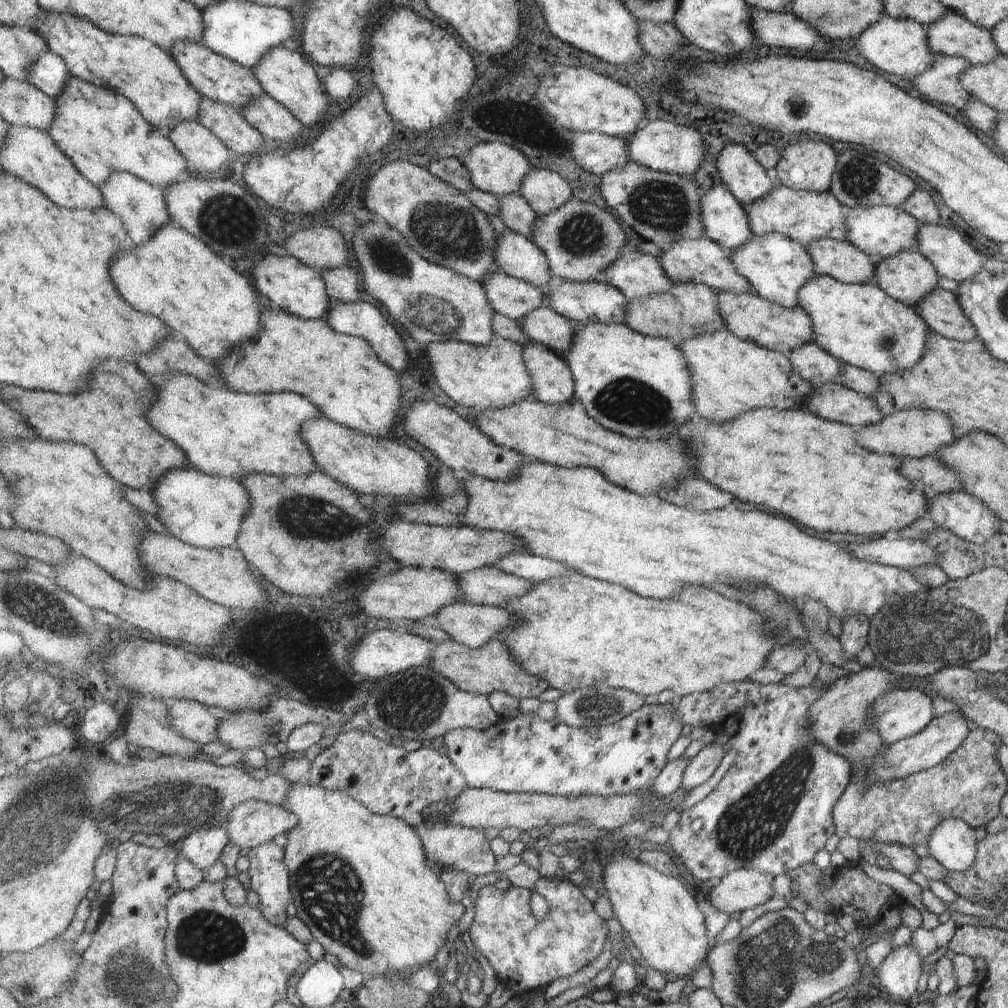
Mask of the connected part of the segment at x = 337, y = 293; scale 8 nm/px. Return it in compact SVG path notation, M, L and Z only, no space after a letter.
M351 268L323 269L320 271L325 281L327 294L335 301L361 301L361 280Z

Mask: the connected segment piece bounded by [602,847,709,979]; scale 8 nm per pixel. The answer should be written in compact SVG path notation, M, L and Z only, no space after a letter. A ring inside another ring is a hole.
M619 850L603 872L603 884L614 917L621 922L629 941L644 966L661 974L681 979L691 977L691 970L707 954L703 916L691 898L690 888L677 875L665 876L629 852Z

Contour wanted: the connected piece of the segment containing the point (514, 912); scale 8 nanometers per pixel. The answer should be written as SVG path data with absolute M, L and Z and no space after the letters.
M541 877L536 882L533 888L539 895L541 895L549 905L550 911L548 915L543 920L537 920L535 914L531 912L531 889L519 888L518 886L511 885L507 890L501 890L493 885L485 885L478 892L477 902L475 904L476 915L474 916L472 925L469 928L470 938L474 947L481 952L481 954L487 959L490 965L493 967L494 971L497 973L500 983L503 983L507 987L511 988L514 996L526 994L526 993L537 993L538 991L544 991L546 987L549 987L553 982L560 980L561 978L566 978L569 976L574 976L577 972L584 970L589 964L592 964L605 950L605 944L607 944L607 938L609 938L610 930L607 926L607 922L595 912L593 908L593 903L590 902L583 892L579 890L579 887L567 879L550 879Z

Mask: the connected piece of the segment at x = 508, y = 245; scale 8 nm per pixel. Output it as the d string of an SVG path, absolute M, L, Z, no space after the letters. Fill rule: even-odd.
M506 229L498 236L496 263L501 272L539 288L551 280L548 258L530 238Z

